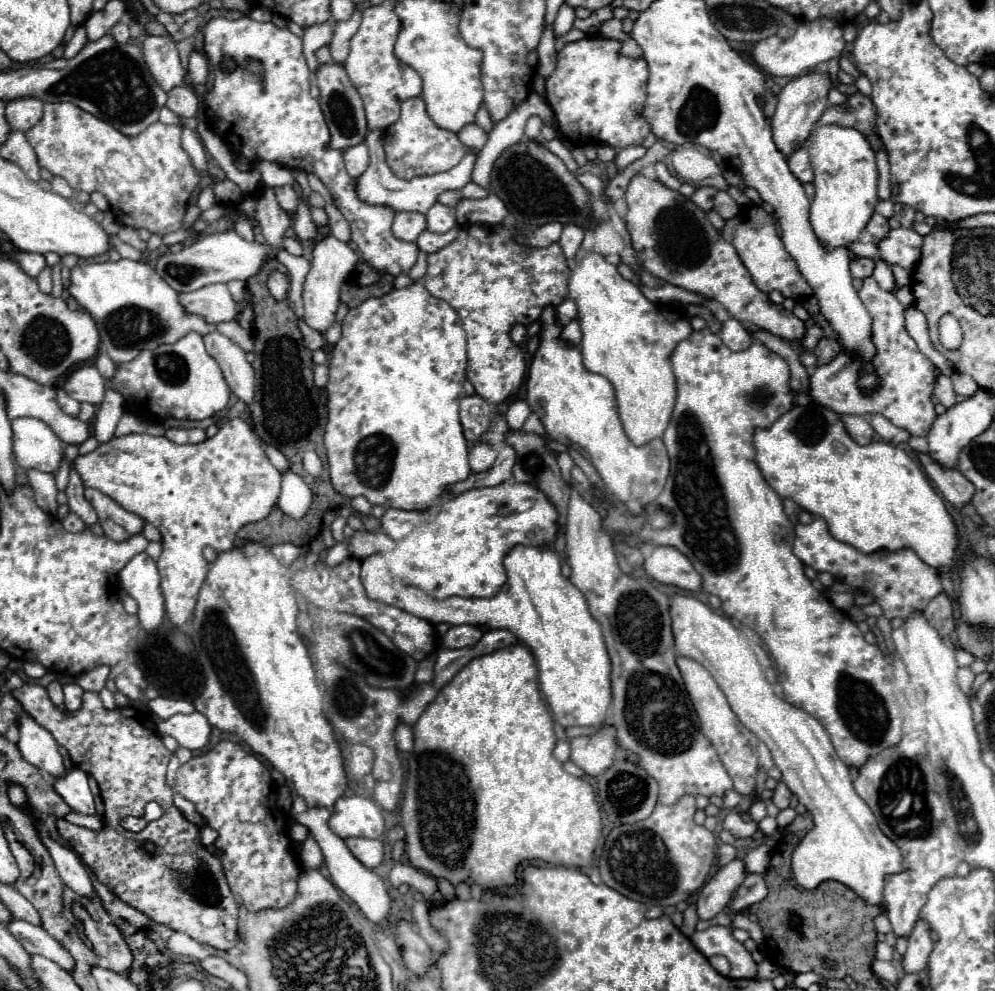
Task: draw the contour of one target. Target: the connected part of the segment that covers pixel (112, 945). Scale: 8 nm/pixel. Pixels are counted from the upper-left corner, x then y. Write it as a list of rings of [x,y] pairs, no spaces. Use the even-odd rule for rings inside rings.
[[[72,902],[72,914],[82,924],[92,948],[110,960],[110,970],[128,974],[132,964],[132,952],[126,946],[120,930],[112,922],[96,922],[80,902]]]

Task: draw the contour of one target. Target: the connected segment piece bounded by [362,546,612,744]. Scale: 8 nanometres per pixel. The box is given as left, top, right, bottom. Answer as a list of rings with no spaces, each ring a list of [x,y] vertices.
[[[516,546],[512,552],[504,558],[508,580],[500,588],[500,592],[492,598],[460,598],[452,596],[446,600],[438,600],[428,596],[424,590],[416,586],[404,586],[400,582],[394,582],[394,578],[388,574],[388,566],[382,556],[370,556],[362,562],[362,582],[366,588],[366,594],[372,600],[378,600],[382,604],[394,604],[396,608],[410,612],[414,616],[420,616],[428,620],[430,624],[448,622],[448,624],[472,624],[480,626],[484,630],[494,628],[506,628],[510,630],[520,642],[524,642],[534,658],[536,658],[536,670],[538,670],[538,688],[540,696],[546,704],[546,710],[554,724],[560,724],[566,734],[566,742],[570,744],[572,738],[578,736],[591,736],[607,726],[612,726],[608,716],[612,716],[612,660],[608,658],[602,628],[596,618],[592,618],[590,608],[584,600],[584,594],[570,584],[568,578],[560,574],[560,560],[554,548],[536,548],[536,546]]]

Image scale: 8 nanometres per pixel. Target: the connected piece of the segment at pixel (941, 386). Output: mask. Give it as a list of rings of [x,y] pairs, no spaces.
[[[938,376],[936,378],[936,388],[934,388],[934,396],[938,398],[940,404],[944,404],[946,408],[950,408],[952,404],[956,404],[956,392],[952,390],[952,382],[948,376]]]

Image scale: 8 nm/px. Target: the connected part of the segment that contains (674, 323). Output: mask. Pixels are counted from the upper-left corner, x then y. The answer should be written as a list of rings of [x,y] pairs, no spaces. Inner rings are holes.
[[[596,252],[588,254],[570,274],[568,296],[578,306],[584,366],[612,382],[626,436],[634,446],[662,438],[676,400],[670,352],[680,340],[692,334],[686,314],[672,306],[658,306],[646,300],[636,284],[624,280],[616,272],[616,266],[608,264]]]

